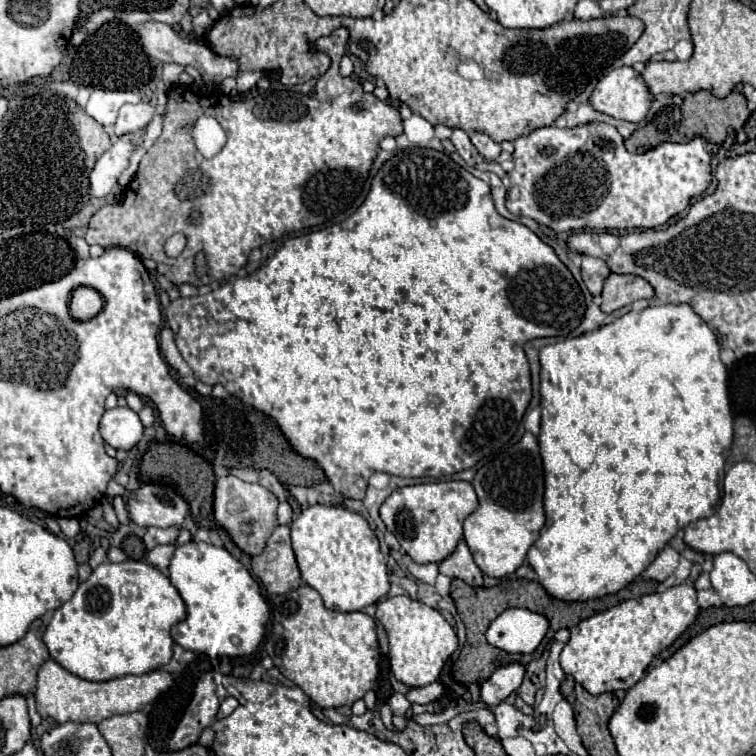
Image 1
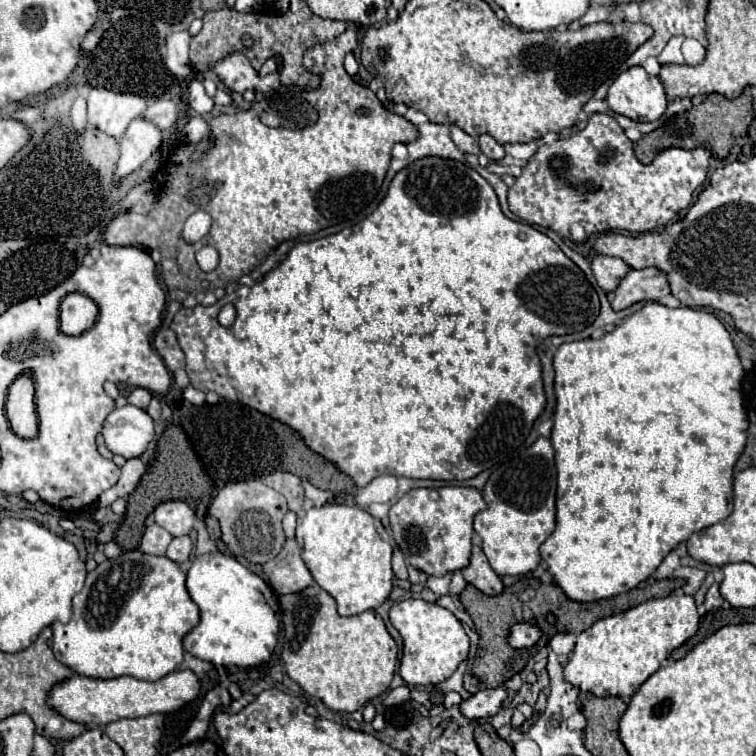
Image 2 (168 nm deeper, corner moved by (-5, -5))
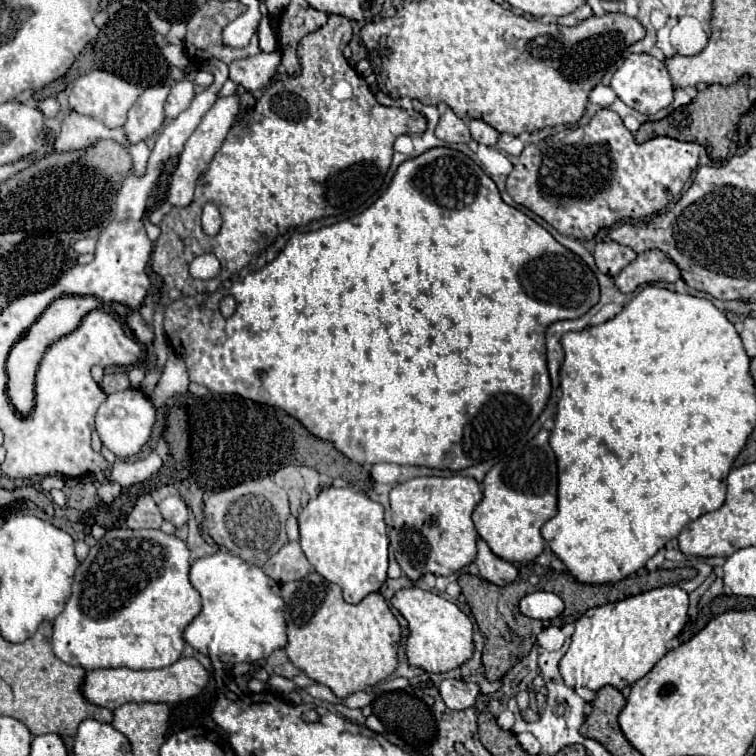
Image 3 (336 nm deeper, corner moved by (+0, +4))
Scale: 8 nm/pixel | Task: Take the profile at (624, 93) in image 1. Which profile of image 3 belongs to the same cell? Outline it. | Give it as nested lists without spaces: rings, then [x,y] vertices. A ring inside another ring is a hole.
[[[629,54],[623,66],[613,74],[611,88],[615,94],[631,108],[635,108],[641,114],[655,114],[663,108],[667,108],[673,102],[673,82],[665,68],[665,62],[649,56],[649,54]]]

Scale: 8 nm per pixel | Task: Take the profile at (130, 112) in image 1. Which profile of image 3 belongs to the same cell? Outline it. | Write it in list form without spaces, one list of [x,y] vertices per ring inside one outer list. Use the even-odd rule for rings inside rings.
[[[189,80],[177,82],[169,92],[169,98],[165,104],[165,116],[169,116],[169,118],[179,116],[183,110],[189,108],[193,96],[195,96],[195,84],[193,82],[189,82]]]

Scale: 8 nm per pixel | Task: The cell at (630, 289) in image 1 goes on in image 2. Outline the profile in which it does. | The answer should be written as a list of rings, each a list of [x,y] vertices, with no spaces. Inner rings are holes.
[[[640,269],[630,271],[618,285],[612,297],[612,309],[622,311],[638,301],[658,301],[660,297],[668,295],[670,287],[666,281],[666,275],[658,269]]]

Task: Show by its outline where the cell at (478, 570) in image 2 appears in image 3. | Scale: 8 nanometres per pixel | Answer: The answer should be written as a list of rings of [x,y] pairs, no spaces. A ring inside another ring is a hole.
[[[481,538],[477,542],[477,558],[475,558],[475,564],[479,568],[479,576],[485,578],[491,584],[497,584],[497,586],[511,584],[517,578],[517,574],[519,574],[519,570],[511,562],[495,556],[491,552],[491,548],[487,546],[487,542],[481,540]]]

